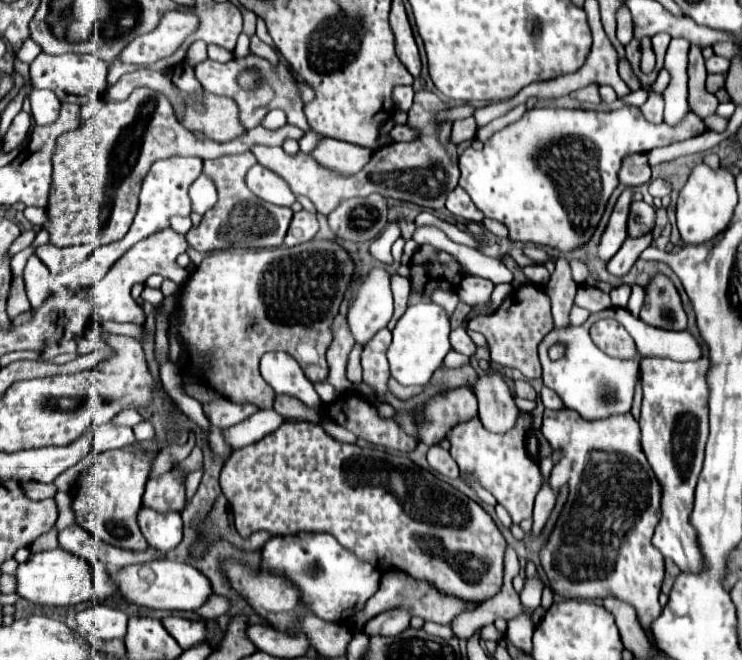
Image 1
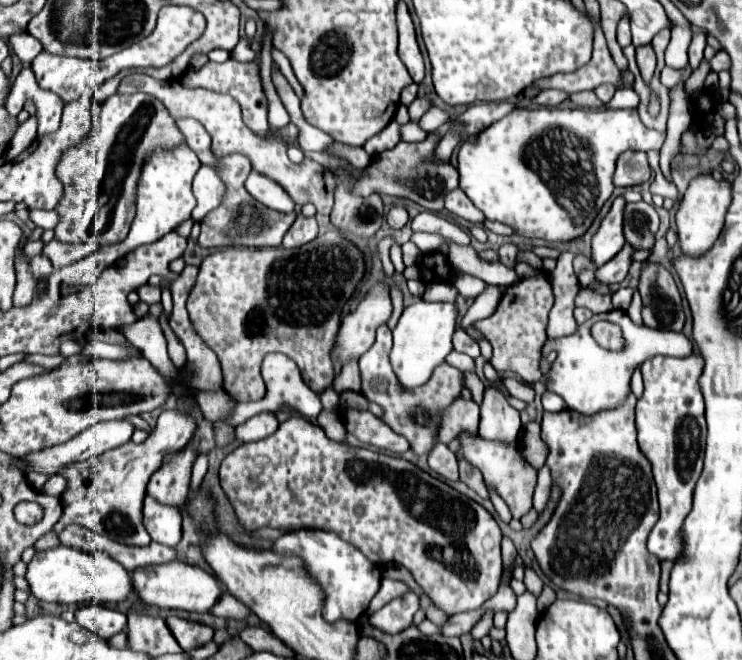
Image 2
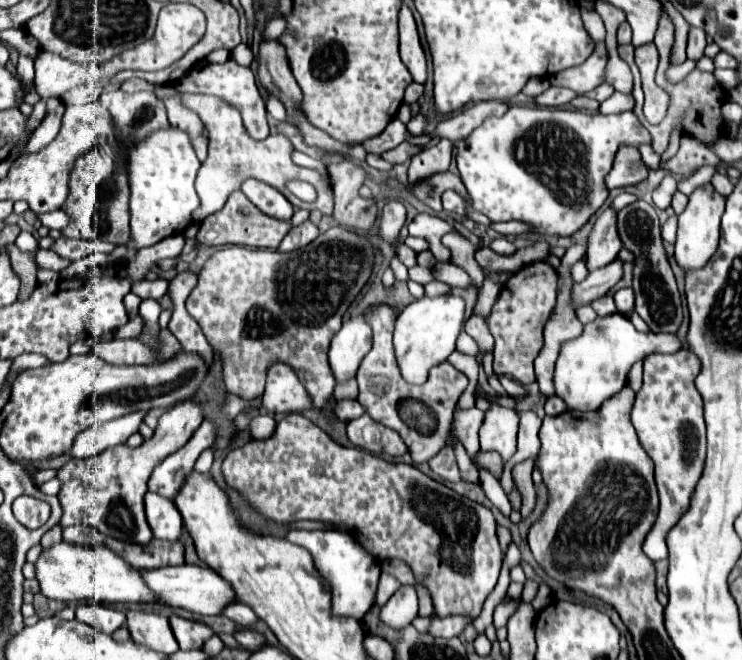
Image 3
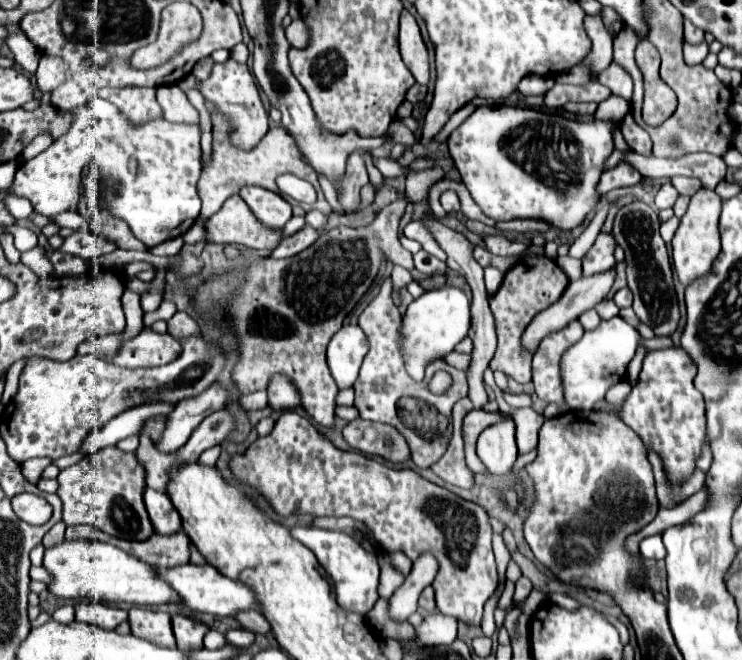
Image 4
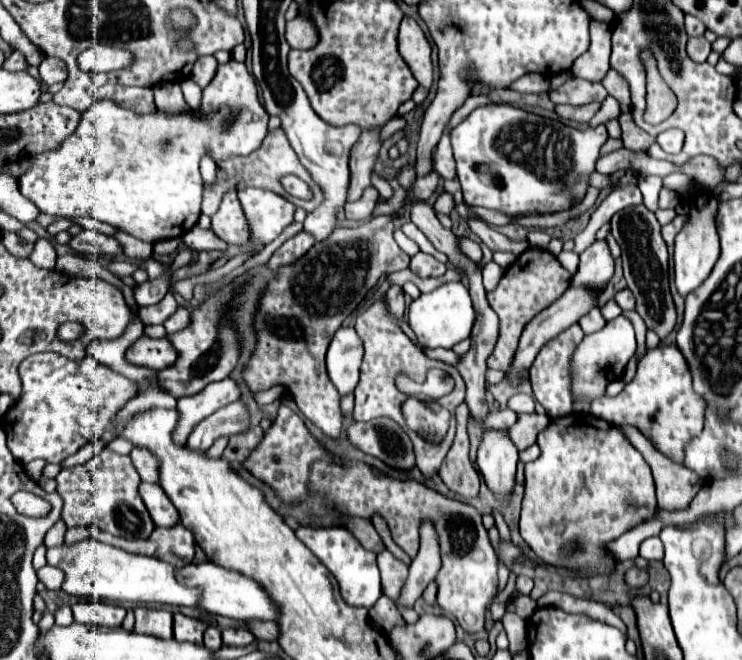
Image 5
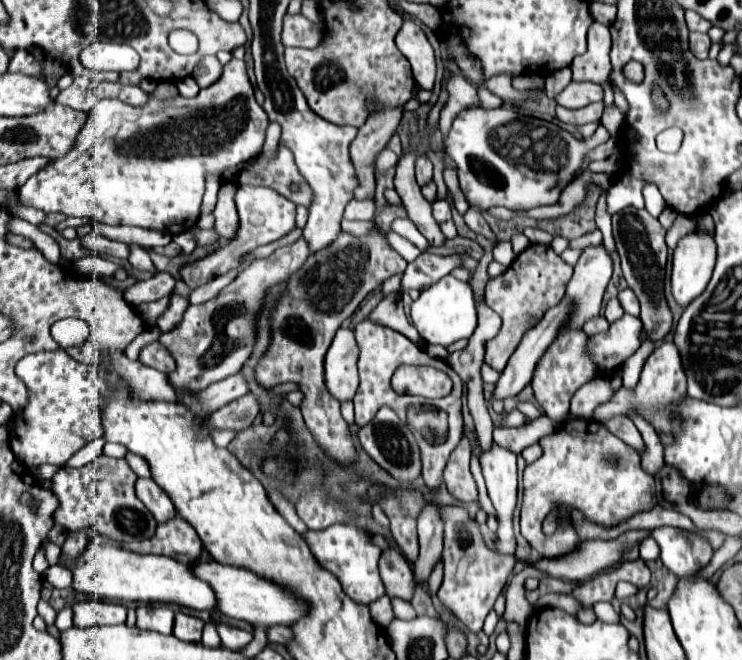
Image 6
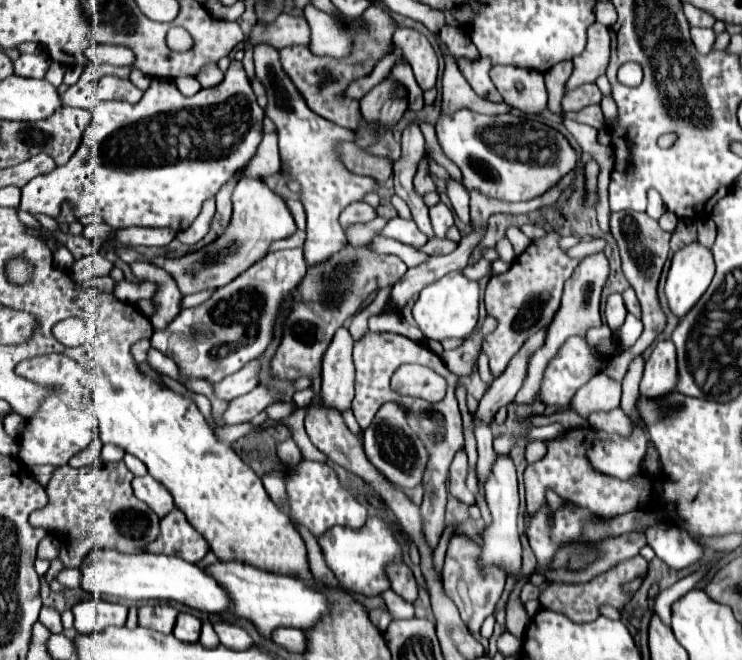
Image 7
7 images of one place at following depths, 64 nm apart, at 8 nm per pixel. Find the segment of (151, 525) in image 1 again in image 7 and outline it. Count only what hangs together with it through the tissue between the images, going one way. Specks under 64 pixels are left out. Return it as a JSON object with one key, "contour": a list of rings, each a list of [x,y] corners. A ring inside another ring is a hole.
{"contour":[[[148,474],[146,476],[136,476],[132,480],[132,488],[134,488],[134,494],[142,502],[146,502],[160,518],[166,516],[174,508],[174,500],[172,500],[168,488],[158,484],[158,480],[154,480]]]}

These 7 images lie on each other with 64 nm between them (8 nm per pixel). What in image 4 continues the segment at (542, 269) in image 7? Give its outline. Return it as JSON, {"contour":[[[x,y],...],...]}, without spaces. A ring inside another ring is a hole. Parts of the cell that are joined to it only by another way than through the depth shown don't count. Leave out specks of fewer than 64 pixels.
{"contour":[[[524,256],[506,272],[498,292],[490,296],[490,310],[496,318],[496,334],[498,334],[498,350],[490,360],[492,370],[500,370],[520,384],[532,380],[532,372],[530,372],[532,356],[522,350],[520,336],[524,328],[530,324],[530,320],[536,316],[536,312],[560,300],[566,286],[568,286],[568,276],[548,256]]]}

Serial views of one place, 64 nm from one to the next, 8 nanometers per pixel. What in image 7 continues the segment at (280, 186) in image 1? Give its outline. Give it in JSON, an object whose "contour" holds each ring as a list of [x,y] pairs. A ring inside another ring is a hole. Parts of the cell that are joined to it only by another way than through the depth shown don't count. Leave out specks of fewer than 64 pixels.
{"contour":[[[242,178],[232,192],[232,204],[234,204],[234,212],[232,212],[232,220],[228,222],[228,226],[222,230],[222,234],[212,244],[200,250],[188,252],[180,258],[164,258],[164,256],[146,258],[136,248],[124,246],[124,248],[118,248],[118,258],[126,264],[146,260],[158,268],[164,268],[176,280],[176,286],[182,292],[182,296],[226,286],[236,276],[246,272],[248,266],[256,264],[256,260],[262,260],[268,254],[272,242],[290,238],[296,232],[296,224],[294,224],[294,218],[288,206],[262,180]]]}

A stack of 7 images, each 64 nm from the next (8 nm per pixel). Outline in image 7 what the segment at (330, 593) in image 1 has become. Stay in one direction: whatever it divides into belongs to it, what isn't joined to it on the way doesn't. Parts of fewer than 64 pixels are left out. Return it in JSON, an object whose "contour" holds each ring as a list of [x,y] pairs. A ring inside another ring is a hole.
{"contour":[[[372,516],[360,530],[344,526],[330,528],[324,536],[318,538],[318,544],[324,552],[328,568],[336,574],[340,584],[364,596],[376,596],[390,588],[386,566],[390,562],[402,562],[402,544],[396,540],[394,528],[382,516]]]}

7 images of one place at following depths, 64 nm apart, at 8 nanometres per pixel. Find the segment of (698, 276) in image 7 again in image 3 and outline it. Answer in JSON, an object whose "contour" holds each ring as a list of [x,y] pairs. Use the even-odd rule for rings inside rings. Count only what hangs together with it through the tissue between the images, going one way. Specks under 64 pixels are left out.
{"contour":[[[704,184],[690,194],[686,210],[678,216],[678,234],[674,244],[676,264],[684,272],[704,268],[704,264],[708,264],[708,260],[716,254],[718,236],[720,236],[720,216],[724,214],[724,204],[726,198],[720,196],[712,184]]]}

